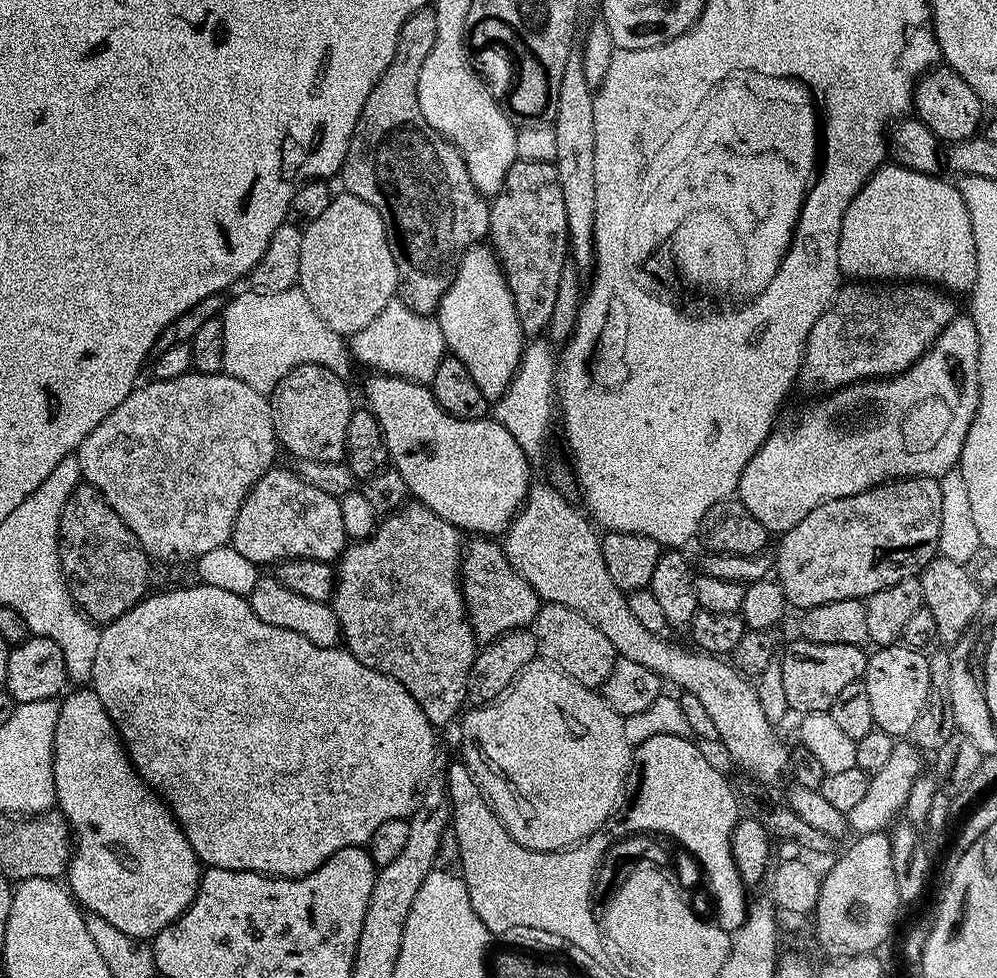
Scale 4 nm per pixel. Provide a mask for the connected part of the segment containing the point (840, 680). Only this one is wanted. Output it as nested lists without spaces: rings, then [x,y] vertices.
[[[796,638],[796,641],[786,648],[780,656],[782,683],[789,709],[796,714],[829,711],[834,698],[838,698],[838,694],[849,682],[861,679],[868,665],[868,656],[861,646],[819,644]]]

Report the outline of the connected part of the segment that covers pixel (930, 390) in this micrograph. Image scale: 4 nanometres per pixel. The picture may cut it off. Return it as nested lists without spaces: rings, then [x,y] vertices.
[[[949,326],[944,332],[941,332],[940,337],[930,345],[924,356],[918,358],[918,362],[914,362],[914,366],[910,366],[907,372],[891,378],[862,380],[859,384],[848,384],[844,388],[838,388],[834,392],[821,395],[817,399],[820,401],[813,408],[806,409],[801,414],[800,420],[794,421],[793,424],[782,425],[783,423],[781,423],[779,426],[773,427],[762,447],[756,451],[754,458],[750,458],[746,470],[742,470],[740,475],[738,499],[744,503],[746,510],[750,510],[750,514],[754,514],[754,518],[758,518],[758,522],[762,522],[762,526],[766,526],[769,533],[783,534],[794,526],[798,526],[798,522],[802,522],[802,518],[806,518],[806,514],[810,510],[814,510],[819,504],[824,504],[828,500],[846,498],[859,492],[869,492],[877,484],[891,481],[893,478],[907,478],[909,476],[939,478],[945,472],[953,471],[960,463],[962,446],[966,442],[966,434],[974,422],[980,401],[980,339],[975,328],[971,326],[956,327]]]

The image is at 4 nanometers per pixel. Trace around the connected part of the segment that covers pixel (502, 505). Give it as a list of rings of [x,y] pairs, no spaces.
[[[384,373],[369,376],[372,377],[364,386],[365,403],[382,426],[389,459],[405,479],[409,493],[461,531],[470,530],[480,536],[501,535],[519,512],[530,487],[530,462],[513,435],[494,418],[468,420],[446,414],[427,385]]]

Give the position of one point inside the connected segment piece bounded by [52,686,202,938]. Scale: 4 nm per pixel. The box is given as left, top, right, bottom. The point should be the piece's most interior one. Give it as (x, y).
(131, 865)

